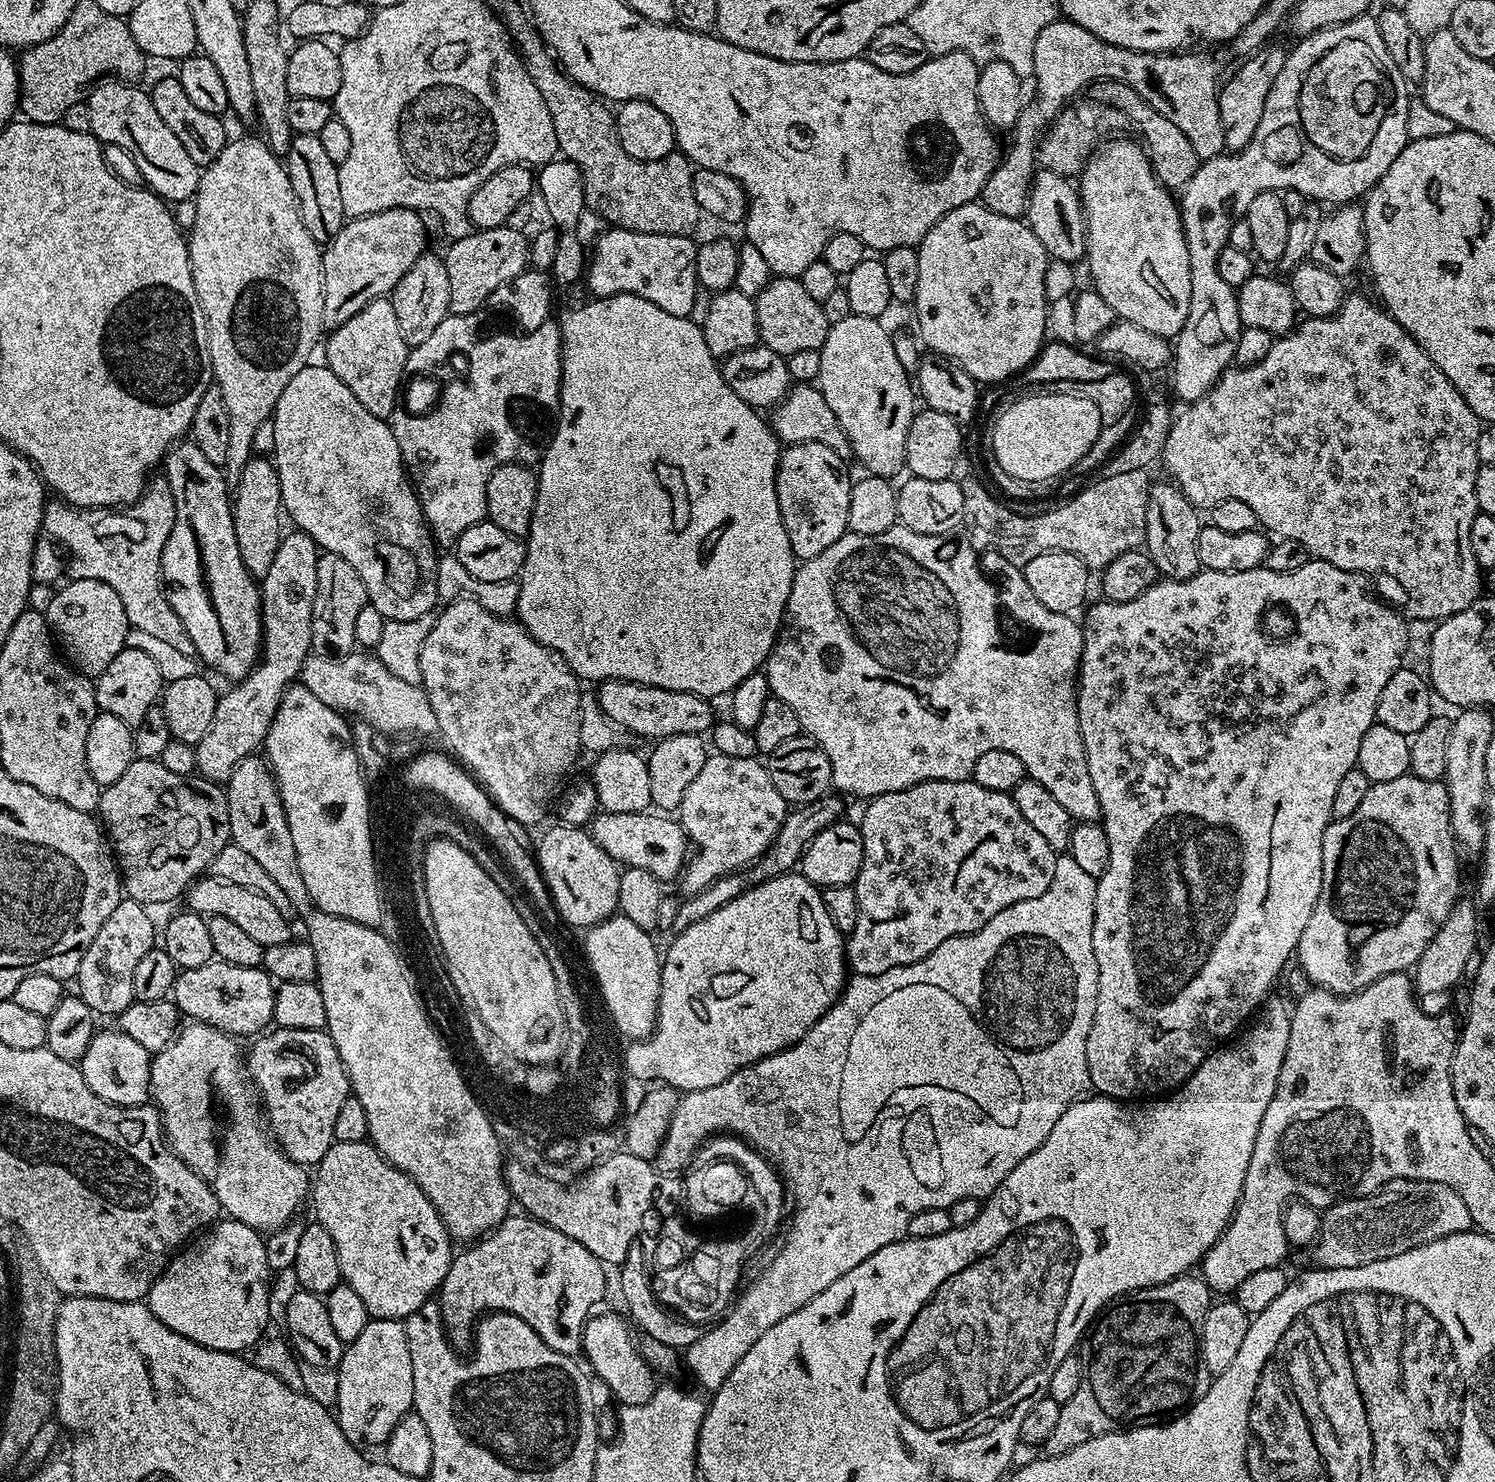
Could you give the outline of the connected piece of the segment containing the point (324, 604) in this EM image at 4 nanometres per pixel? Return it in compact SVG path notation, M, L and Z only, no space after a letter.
M321 551L316 557L318 586L314 590L314 610L312 611L312 652L317 656L350 656L357 647L354 625L358 613L368 604L366 586L354 571L354 566L338 554Z

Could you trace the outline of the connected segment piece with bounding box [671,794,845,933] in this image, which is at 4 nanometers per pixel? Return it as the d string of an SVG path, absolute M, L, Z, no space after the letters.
M825 794L813 804L793 807L785 816L782 826L772 839L772 845L768 847L767 852L747 871L741 870L724 875L722 878L716 879L706 890L691 893L684 898L684 902L682 900L677 905L674 926L671 931L677 933L688 929L694 922L701 921L707 914L712 914L714 910L720 909L726 902L740 896L750 886L750 883L760 883L771 876L782 876L786 872L793 871L799 865L800 856L803 854L805 846L814 838L814 834L818 834L818 830L837 823L841 819L840 811L844 808L843 802L845 803L839 795Z

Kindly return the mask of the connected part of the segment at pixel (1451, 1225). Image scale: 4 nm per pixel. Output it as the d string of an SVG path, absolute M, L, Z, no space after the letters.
M1391 1180L1390 1183L1379 1188L1372 1196L1350 1196L1341 1198L1336 1203L1331 1204L1329 1208L1323 1209L1322 1219L1320 1222L1320 1230L1316 1235L1314 1247L1311 1249L1312 1256L1316 1259L1315 1263L1322 1268L1357 1268L1358 1266L1366 1266L1370 1262L1378 1262L1382 1258L1394 1258L1394 1254L1406 1254L1406 1250L1414 1250L1418 1246L1422 1246L1431 1240L1438 1238L1446 1238L1450 1234L1458 1234L1459 1232L1467 1232L1473 1227L1470 1218L1470 1210L1466 1210L1466 1202L1462 1202L1462 1198L1458 1198L1458 1194L1454 1194L1454 1190L1450 1190L1450 1186L1442 1186L1442 1182L1422 1182L1421 1180Z

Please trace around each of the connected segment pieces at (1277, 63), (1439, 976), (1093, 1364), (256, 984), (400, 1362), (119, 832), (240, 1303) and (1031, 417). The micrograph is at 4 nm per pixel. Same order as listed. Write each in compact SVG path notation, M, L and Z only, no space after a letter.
M1276 42L1269 43L1247 57L1239 65L1241 68L1219 85L1218 110L1221 112L1225 149L1245 148L1250 142L1250 138L1254 138L1254 130L1258 130L1258 122L1262 122L1262 110L1266 110L1266 98L1270 94L1270 86L1282 70L1285 55L1285 49L1280 49Z
M1457 899L1456 903L1452 905L1446 920L1442 922L1442 926L1438 926L1434 938L1430 938L1426 950L1422 950L1422 954L1414 965L1414 971L1410 976L1416 993L1417 1005L1431 1016L1439 1016L1451 1009L1448 1007L1452 1004L1452 991L1455 990L1456 983L1463 978L1468 963L1470 963L1470 968L1474 957L1477 955L1476 917L1478 917L1478 911L1471 899L1464 899Z
M1185 1274L1165 1284L1127 1292L1105 1304L1082 1337L1078 1348L1082 1358L1082 1383L1074 1398L1060 1405L1058 1423L1054 1426L1054 1434L1050 1434L1042 1446L1043 1455L1070 1454L1074 1446L1082 1446L1082 1442L1090 1442L1090 1438L1107 1432L1163 1425L1199 1402L1214 1379L1200 1356L1202 1322L1213 1303L1214 1293L1208 1283L1199 1275Z
M213 958L206 966L183 969L172 984L170 996L189 1021L208 1024L237 1038L252 1038L273 1023L276 990L277 985L263 967L234 966Z
M369 1319L366 1330L362 1330L362 1334L358 1334L358 1338L354 1338L354 1342L345 1347L344 1357L335 1371L338 1378L338 1396L334 1415L340 1423L342 1434L346 1434L350 1443L357 1446L382 1446L390 1438L394 1426L403 1416L413 1411L414 1369L410 1366L410 1345L406 1343L403 1320Z
M133 759L132 764L126 766L126 774L122 774L122 778L118 778L118 782L114 782L109 788L101 791L98 816L102 821L103 831L106 833L107 839L110 841L110 847L116 857L116 863L120 870L122 888L126 893L127 899L137 900L137 902L145 906L168 904L171 900L178 899L179 896L181 899L181 897L187 893L193 881L201 874L207 873L208 865L212 859L214 859L219 851L227 846L232 839L232 835L230 834L230 810L228 809L227 791L215 780L189 778L187 776L174 774L172 771L166 770L166 766L162 766L159 760Z
M221 1218L211 1225L203 1234L197 1235L183 1250L176 1253L168 1265L164 1267L160 1277L150 1286L146 1297L148 1309L151 1310L158 1318L158 1322L162 1322L172 1332L182 1334L182 1338L190 1338L190 1342L198 1342L207 1348L214 1350L222 1350L223 1352L243 1353L243 1348L251 1349L265 1335L264 1327L270 1324L268 1316L268 1291L270 1289L270 1271L266 1258L265 1237L261 1233L256 1232L250 1226L246 1226L242 1222L231 1218Z
M1033 394L1014 401L1004 413L996 416L992 445L998 466L1002 466L1006 474L1014 474L1014 478L1022 478L1028 485L1036 486L1039 480L1050 480L1075 469L1086 450L1094 446L1094 438L1098 438L1101 427L1098 406L1094 406L1090 398L1074 398L1070 394Z

